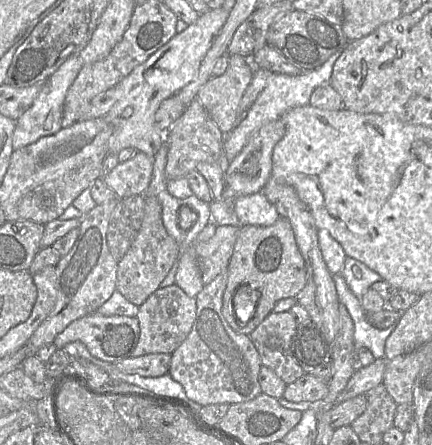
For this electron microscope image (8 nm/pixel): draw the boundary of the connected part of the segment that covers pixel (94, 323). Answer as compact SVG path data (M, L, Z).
M95 312L70 323L64 331L56 336L53 344L56 350L61 350L68 343L80 341L93 357L105 362L119 363L124 359L132 357L139 335L140 327L137 317L123 315L103 316Z

